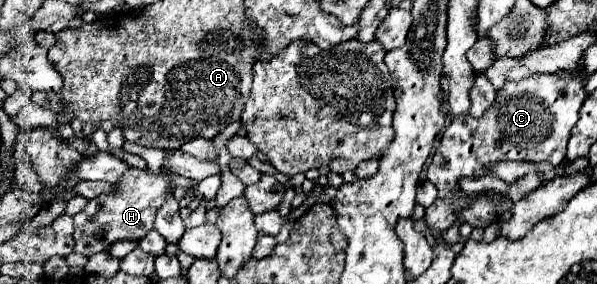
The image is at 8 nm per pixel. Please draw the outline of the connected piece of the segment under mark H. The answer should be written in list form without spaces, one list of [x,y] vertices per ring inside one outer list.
[[[129,166],[125,174],[113,184],[113,192],[99,194],[97,198],[91,198],[85,208],[73,216],[75,220],[75,252],[83,256],[91,256],[95,252],[103,250],[103,238],[105,238],[105,250],[107,244],[115,240],[139,240],[153,228],[153,216],[159,210],[159,206],[165,202],[169,192],[173,190],[173,178],[175,174],[167,168],[161,168],[157,174],[149,168],[135,168]]]

